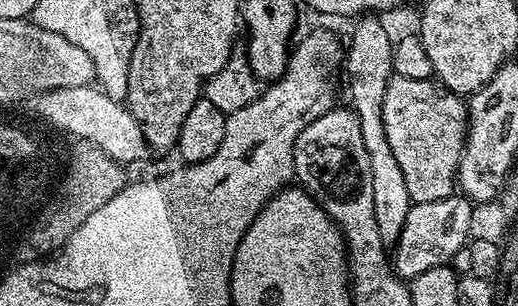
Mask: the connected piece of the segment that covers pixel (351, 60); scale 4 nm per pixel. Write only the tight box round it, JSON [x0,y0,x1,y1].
[343,16,411,248]

